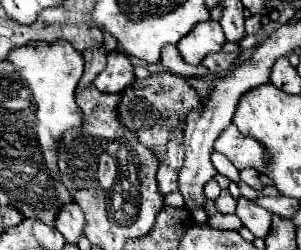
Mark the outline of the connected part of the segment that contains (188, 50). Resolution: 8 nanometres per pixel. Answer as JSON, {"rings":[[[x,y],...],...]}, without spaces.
{"rings":[[[206,21],[200,23],[180,41],[178,51],[184,57],[186,63],[200,63],[208,53],[222,51],[222,45],[226,43],[226,37],[222,33],[222,27],[218,21]]]}

